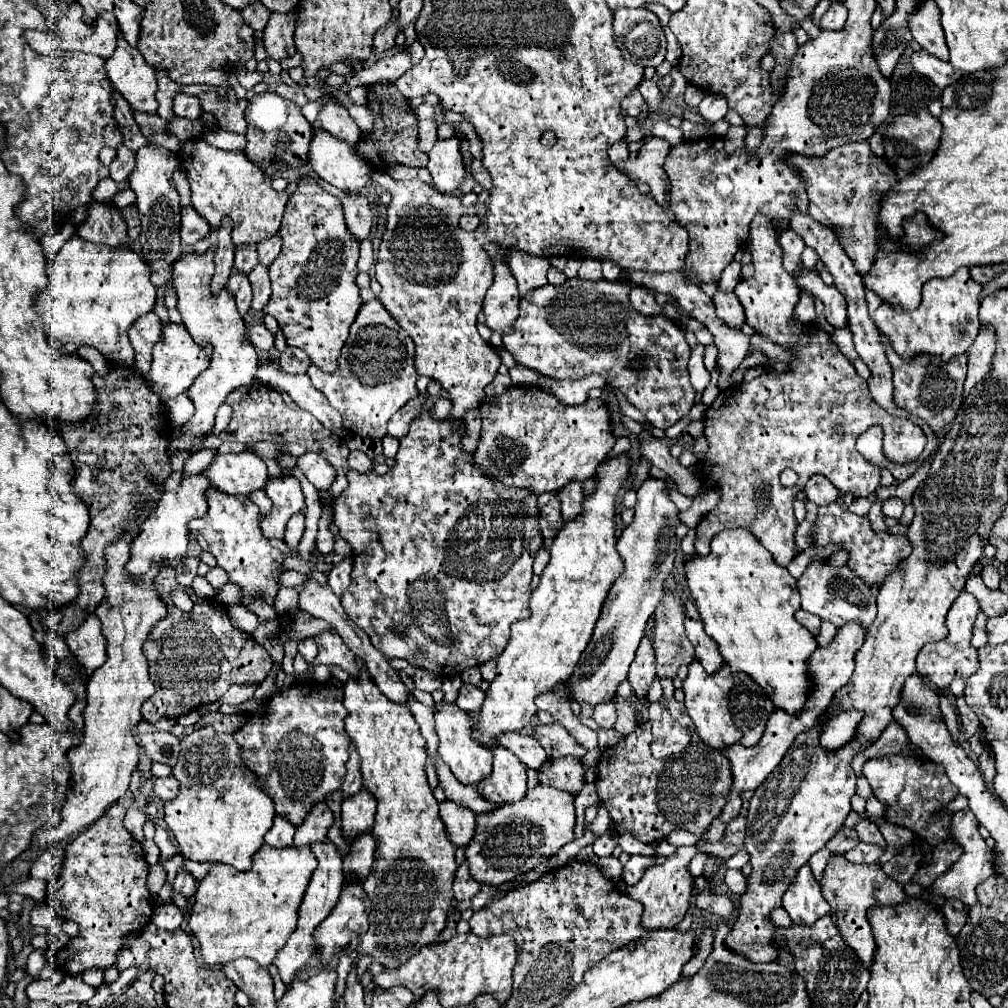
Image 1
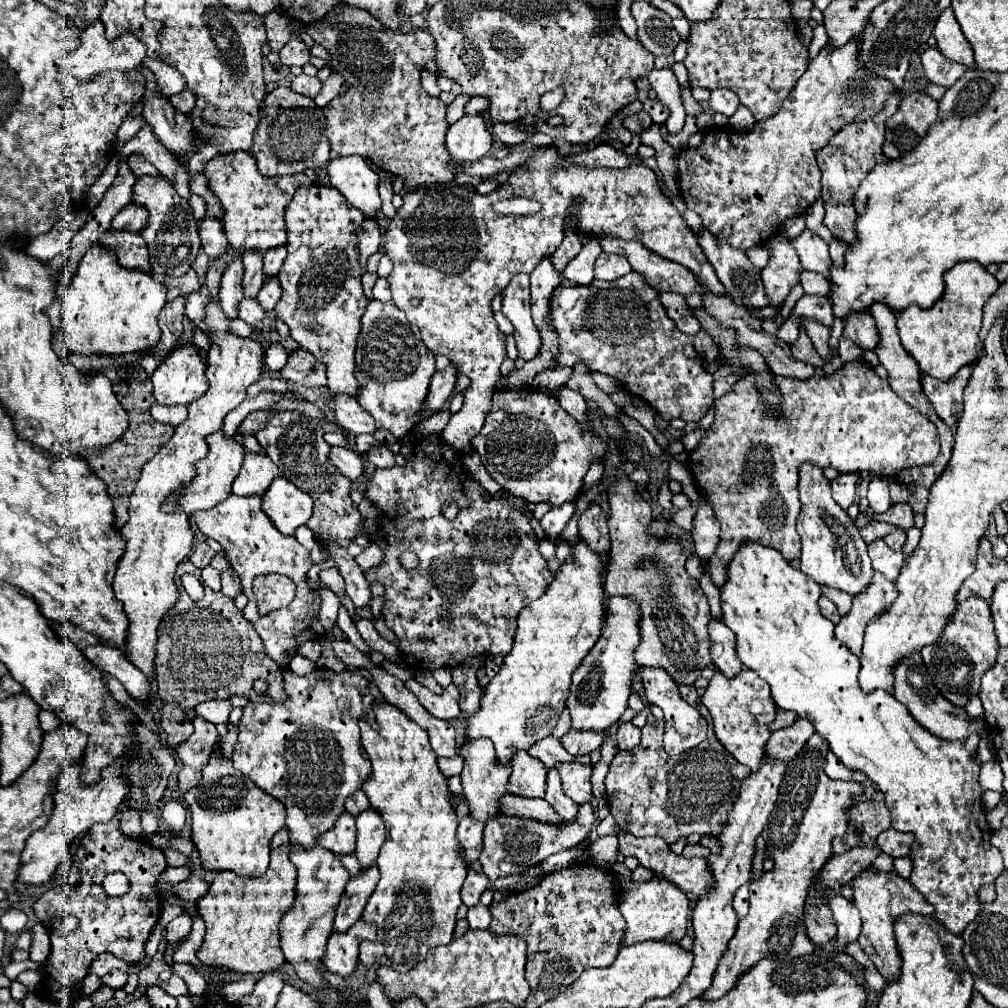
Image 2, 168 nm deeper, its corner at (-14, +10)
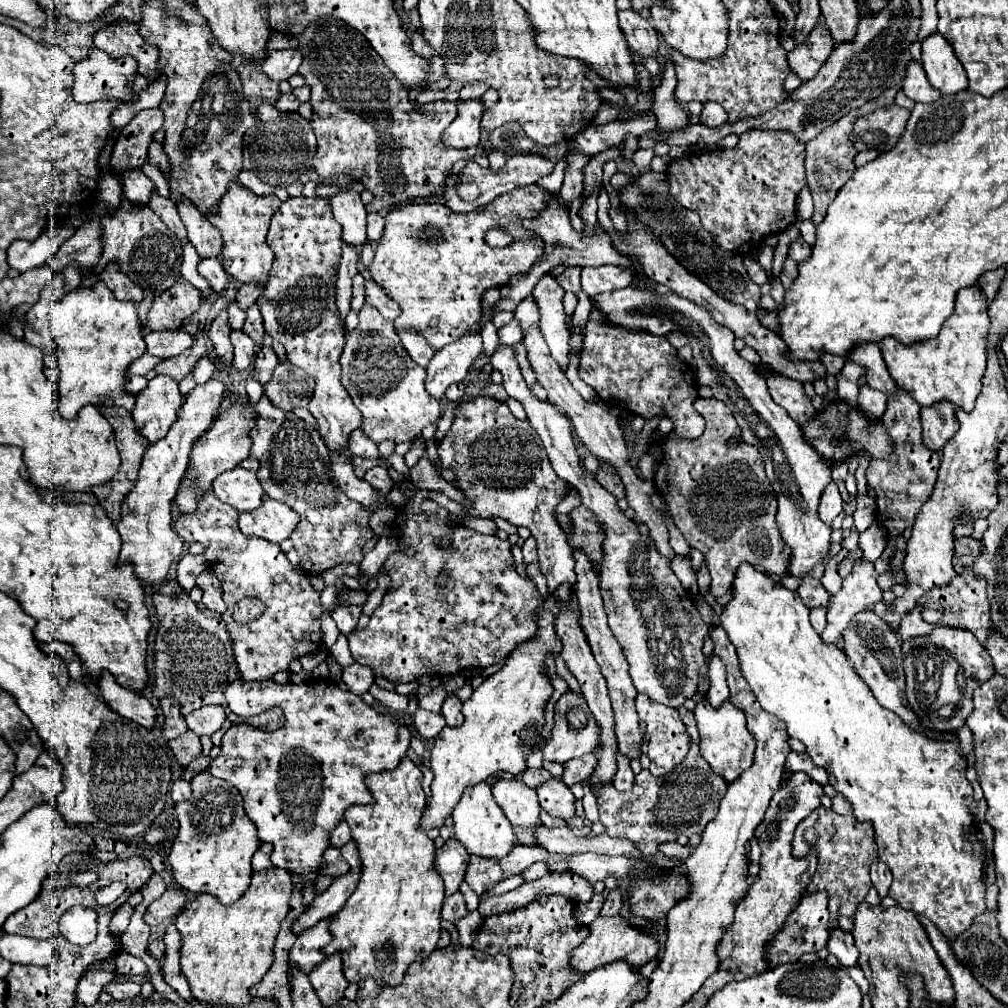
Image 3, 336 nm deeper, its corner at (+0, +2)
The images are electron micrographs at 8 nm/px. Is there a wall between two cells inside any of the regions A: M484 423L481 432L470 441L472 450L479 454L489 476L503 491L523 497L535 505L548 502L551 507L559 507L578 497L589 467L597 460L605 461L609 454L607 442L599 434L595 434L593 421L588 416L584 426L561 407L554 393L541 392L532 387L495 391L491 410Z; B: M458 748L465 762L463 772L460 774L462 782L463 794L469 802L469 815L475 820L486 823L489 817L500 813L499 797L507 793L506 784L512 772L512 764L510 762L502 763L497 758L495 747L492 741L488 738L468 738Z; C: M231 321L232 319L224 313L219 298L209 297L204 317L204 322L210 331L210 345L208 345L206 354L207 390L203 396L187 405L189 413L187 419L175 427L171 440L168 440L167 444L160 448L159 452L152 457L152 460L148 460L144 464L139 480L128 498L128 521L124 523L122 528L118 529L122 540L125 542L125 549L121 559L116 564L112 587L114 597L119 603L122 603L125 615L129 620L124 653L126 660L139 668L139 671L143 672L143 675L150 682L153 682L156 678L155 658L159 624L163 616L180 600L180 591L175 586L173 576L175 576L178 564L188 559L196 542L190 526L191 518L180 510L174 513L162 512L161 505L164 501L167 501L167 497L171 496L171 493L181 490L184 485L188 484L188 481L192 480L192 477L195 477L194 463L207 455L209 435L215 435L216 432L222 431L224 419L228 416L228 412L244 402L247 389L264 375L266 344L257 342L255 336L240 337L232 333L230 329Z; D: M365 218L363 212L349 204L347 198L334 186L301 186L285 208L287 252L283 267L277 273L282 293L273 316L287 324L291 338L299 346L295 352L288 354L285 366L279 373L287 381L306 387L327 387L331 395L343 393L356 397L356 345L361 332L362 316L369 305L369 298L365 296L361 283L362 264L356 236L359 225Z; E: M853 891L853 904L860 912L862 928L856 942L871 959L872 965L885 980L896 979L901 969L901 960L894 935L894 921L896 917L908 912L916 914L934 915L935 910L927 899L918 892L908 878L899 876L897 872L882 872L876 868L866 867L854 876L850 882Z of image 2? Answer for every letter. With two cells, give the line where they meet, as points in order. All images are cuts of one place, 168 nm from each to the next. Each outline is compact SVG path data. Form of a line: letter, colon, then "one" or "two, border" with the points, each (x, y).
A: one
B: one
C: one
D: two, border (299, 347), (307, 349), (324, 365), (327, 386)
E: one

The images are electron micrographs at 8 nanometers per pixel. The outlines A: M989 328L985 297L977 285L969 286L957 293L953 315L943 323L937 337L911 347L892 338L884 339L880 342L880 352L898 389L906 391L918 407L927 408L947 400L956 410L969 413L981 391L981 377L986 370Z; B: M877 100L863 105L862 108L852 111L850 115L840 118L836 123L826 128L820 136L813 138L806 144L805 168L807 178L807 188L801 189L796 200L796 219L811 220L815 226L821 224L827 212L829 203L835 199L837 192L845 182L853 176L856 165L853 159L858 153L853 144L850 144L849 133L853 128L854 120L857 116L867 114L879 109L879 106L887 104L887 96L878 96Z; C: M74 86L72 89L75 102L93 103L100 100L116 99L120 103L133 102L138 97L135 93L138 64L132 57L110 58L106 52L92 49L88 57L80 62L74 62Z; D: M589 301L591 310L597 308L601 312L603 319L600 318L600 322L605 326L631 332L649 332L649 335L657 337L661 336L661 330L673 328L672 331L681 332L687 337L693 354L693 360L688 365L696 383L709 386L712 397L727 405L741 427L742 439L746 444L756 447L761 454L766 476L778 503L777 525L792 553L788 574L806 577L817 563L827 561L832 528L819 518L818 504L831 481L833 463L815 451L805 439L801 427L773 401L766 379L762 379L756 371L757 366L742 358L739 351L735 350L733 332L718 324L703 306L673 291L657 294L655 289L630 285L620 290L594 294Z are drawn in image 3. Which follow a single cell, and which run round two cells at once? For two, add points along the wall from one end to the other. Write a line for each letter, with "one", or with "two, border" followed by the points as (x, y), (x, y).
A: one
B: two, border (807, 187), (813, 200), (813, 213), (809, 218)
C: one
D: one

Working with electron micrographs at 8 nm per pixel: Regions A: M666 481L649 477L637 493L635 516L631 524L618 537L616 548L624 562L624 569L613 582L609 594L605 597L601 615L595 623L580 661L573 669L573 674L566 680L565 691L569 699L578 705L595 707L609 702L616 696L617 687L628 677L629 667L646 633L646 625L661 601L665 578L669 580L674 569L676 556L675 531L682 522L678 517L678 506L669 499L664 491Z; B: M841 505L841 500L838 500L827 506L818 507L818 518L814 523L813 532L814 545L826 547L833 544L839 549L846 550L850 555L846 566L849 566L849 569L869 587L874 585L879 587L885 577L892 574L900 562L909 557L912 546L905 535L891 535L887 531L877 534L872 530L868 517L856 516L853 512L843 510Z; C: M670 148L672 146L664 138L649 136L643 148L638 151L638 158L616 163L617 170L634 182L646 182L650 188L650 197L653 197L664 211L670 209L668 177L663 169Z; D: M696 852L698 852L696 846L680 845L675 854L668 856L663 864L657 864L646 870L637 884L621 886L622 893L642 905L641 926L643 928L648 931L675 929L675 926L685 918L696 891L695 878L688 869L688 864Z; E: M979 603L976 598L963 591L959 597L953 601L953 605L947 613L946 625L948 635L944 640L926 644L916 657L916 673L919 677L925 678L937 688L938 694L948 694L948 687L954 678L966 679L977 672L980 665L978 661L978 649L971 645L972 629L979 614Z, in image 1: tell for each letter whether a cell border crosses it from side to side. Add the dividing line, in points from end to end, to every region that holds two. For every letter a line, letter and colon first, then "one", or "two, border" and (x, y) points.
A: one
B: one
C: one
D: one
E: one

